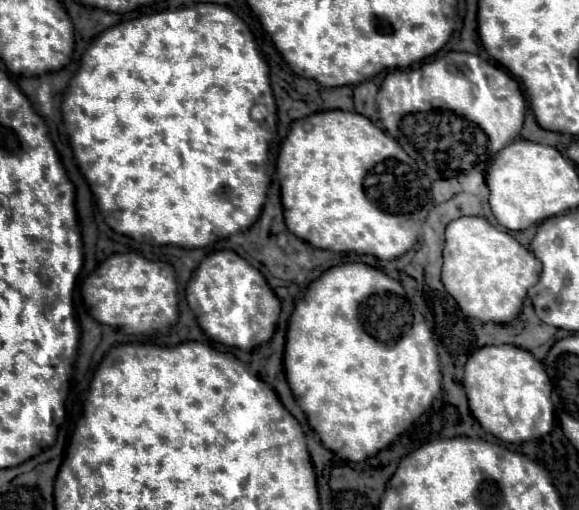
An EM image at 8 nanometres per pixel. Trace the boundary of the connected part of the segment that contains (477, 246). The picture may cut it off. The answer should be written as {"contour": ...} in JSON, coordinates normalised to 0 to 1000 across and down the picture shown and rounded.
{"contour":[[[794,425],[774,437],[763,516],[763,555],[801,618],[829,629],[881,633],[908,586],[912,563],[933,543],[936,520],[915,488],[836,425]]]}

